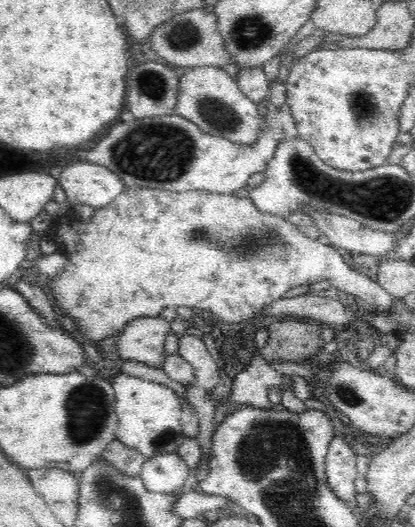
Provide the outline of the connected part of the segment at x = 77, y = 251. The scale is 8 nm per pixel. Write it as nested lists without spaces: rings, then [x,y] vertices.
[[[125,186],[122,193],[117,195],[106,207],[96,208],[89,223],[76,217],[75,214],[60,216],[53,218],[53,223],[46,233],[55,241],[58,252],[63,253],[68,259],[65,268],[52,279],[50,291],[56,297],[58,305],[62,311],[76,321],[77,329],[86,336],[90,341],[102,341],[106,337],[114,337],[118,333],[124,331],[124,327],[138,317],[160,317],[160,312],[163,309],[172,307],[199,307],[203,311],[211,311],[217,320],[225,323],[236,323],[241,326],[242,323],[247,323],[247,320],[258,313],[262,307],[274,303],[277,299],[283,298],[284,293],[298,287],[299,285],[312,285],[318,281],[328,281],[332,285],[333,291],[345,291],[348,294],[356,295],[360,299],[364,299],[375,310],[382,314],[391,314],[391,307],[395,304],[397,298],[392,297],[378,282],[368,278],[365,274],[360,274],[356,270],[352,270],[343,259],[339,249],[335,249],[330,245],[324,245],[320,240],[310,239],[304,235],[293,223],[290,223],[287,218],[280,215],[272,215],[260,212],[260,208],[250,200],[250,198],[236,197],[234,194],[217,194],[210,191],[183,191],[162,190],[160,188],[146,187],[128,187]]]

